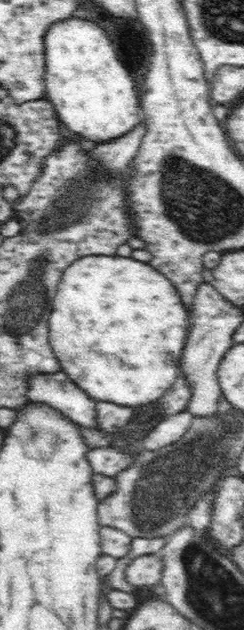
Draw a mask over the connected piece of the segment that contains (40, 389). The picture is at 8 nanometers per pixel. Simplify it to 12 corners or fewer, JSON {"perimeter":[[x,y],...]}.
{"perimeter":[[63,372],[30,375],[26,402],[99,429],[96,405]]}

